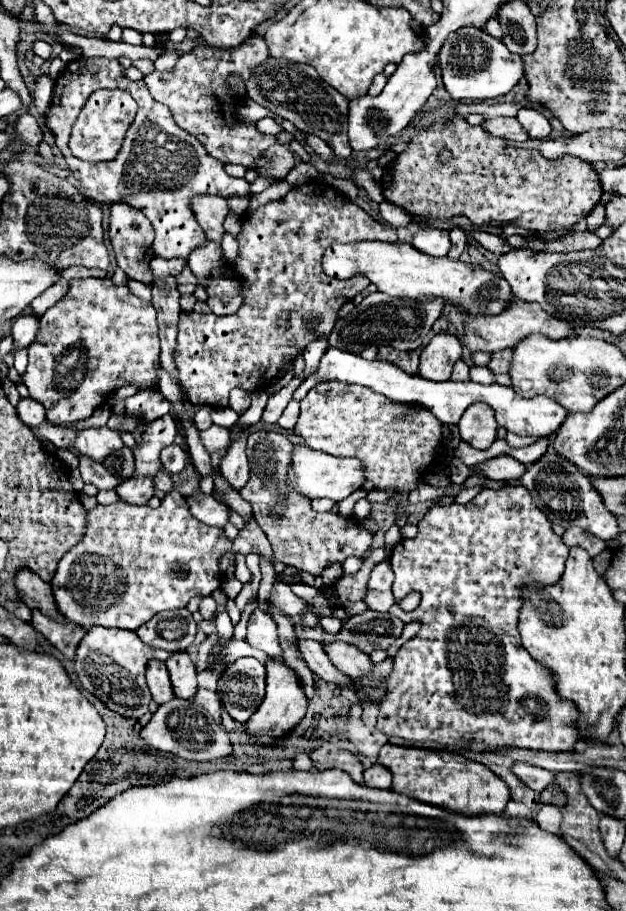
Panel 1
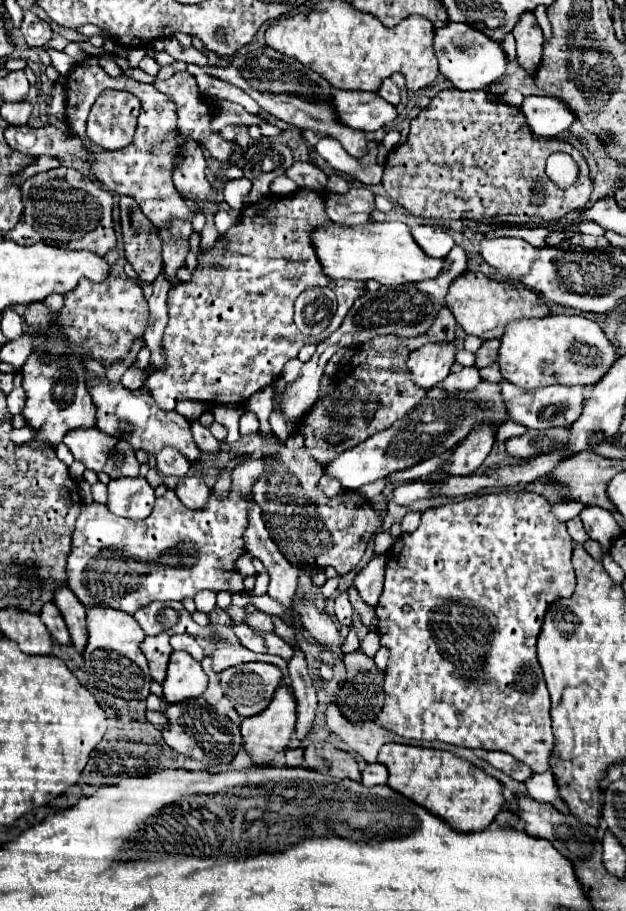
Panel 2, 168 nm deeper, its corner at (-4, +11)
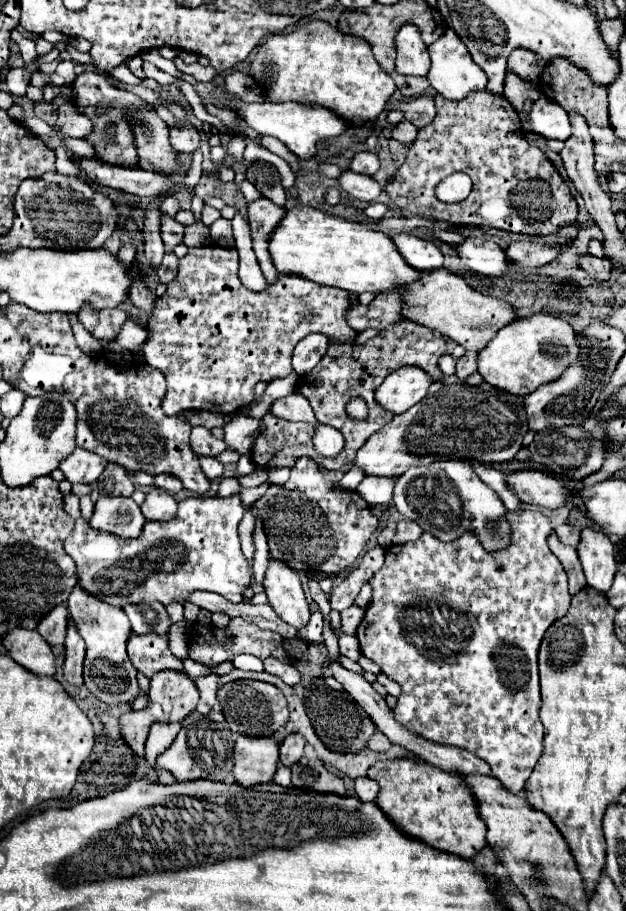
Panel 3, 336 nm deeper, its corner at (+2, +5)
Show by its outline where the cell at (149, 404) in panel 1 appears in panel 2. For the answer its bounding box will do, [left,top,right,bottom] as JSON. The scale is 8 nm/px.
[144,188,366,410]

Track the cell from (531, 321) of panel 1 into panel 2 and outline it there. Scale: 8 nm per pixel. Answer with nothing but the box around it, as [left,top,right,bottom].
[446,272,550,340]

